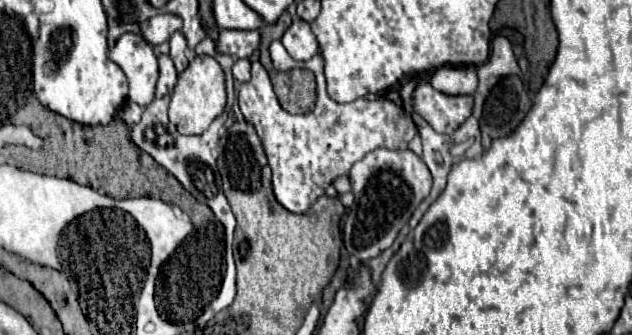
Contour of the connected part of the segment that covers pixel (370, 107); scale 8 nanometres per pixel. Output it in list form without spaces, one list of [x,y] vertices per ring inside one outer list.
[[[280,41],[270,45],[270,57],[278,71],[292,69],[310,69],[316,75],[318,83],[318,101],[312,113],[292,115],[284,111],[278,103],[278,97],[272,89],[270,77],[266,69],[256,61],[252,63],[252,79],[242,83],[238,91],[240,111],[252,125],[256,123],[256,131],[262,139],[262,147],[268,157],[268,165],[272,169],[272,189],[276,201],[286,207],[290,213],[306,213],[310,205],[324,195],[326,187],[338,175],[348,175],[350,167],[360,161],[366,153],[388,147],[388,149],[406,149],[412,137],[416,135],[416,125],[400,105],[390,99],[358,99],[346,105],[332,101],[326,93],[326,81],[322,71],[322,57],[314,55],[310,61],[294,61]]]

